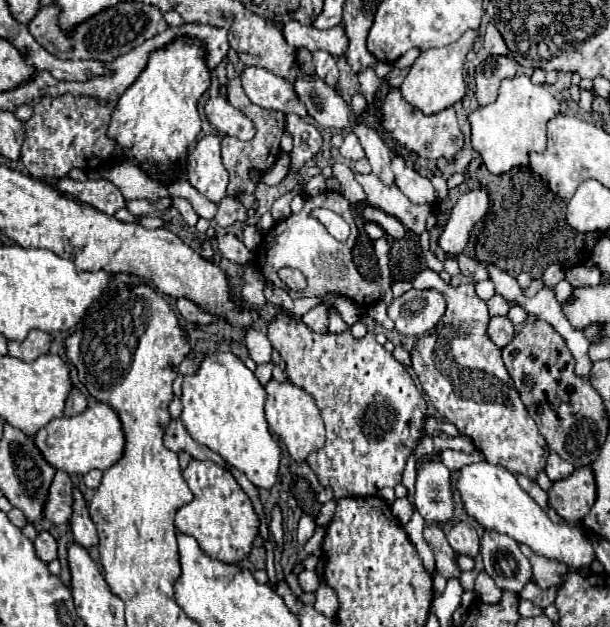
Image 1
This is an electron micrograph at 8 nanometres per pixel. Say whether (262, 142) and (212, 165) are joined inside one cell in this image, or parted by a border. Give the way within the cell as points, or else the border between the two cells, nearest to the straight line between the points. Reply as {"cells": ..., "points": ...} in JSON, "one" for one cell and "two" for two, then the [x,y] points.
{"cells":"two","points":[[223,137],[221,143],[221,159],[223,165],[227,168],[229,174],[227,197]]}

